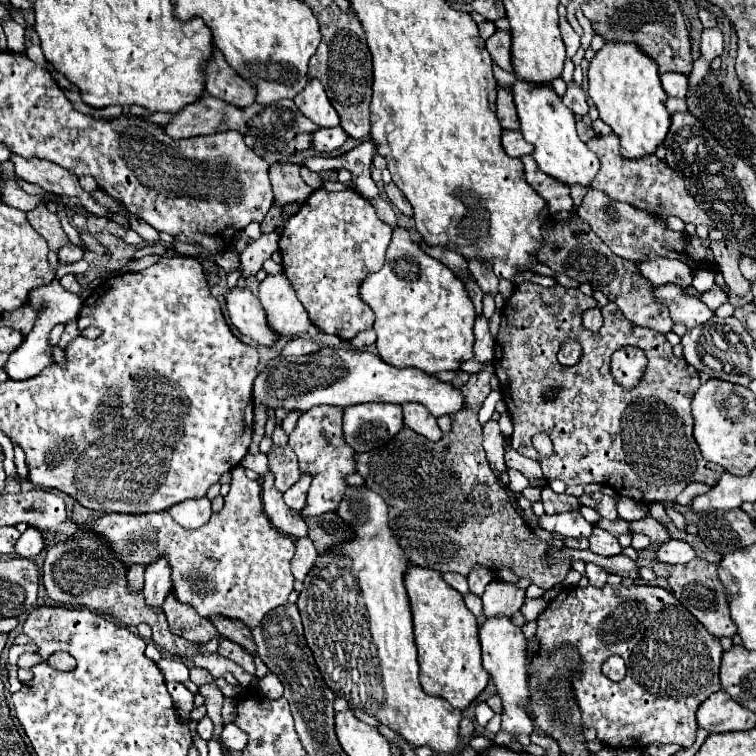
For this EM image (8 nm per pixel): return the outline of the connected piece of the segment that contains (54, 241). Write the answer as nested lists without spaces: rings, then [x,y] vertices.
[[[40,204],[32,212],[26,212],[26,216],[28,216],[28,222],[32,224],[32,228],[38,230],[38,234],[42,234],[46,238],[50,250],[56,252],[56,250],[60,250],[60,246],[64,246],[68,242],[68,236],[60,226],[58,216],[54,212],[50,212],[44,204]]]

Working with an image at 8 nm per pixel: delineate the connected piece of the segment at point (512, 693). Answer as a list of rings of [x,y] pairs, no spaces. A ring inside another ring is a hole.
[[[494,616],[486,618],[478,626],[478,638],[482,646],[482,666],[484,670],[492,676],[498,696],[502,698],[504,712],[502,712],[502,730],[510,732],[512,736],[516,734],[532,734],[532,720],[526,712],[526,702],[528,702],[528,658],[526,658],[526,638],[522,634],[522,628],[514,626],[508,616]]]

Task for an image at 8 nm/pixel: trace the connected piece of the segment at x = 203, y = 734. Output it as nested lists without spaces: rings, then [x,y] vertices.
[[[206,716],[206,718],[202,718],[200,722],[198,722],[198,728],[196,728],[196,732],[198,732],[198,736],[202,738],[202,740],[210,740],[212,738],[212,730],[214,730],[214,724],[212,724],[212,720]]]

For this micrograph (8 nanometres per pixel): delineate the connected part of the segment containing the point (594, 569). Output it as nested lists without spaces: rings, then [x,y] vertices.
[[[586,564],[586,578],[588,578],[588,582],[590,582],[592,586],[602,588],[602,586],[606,584],[608,574],[606,574],[600,566],[596,566],[596,564]]]

